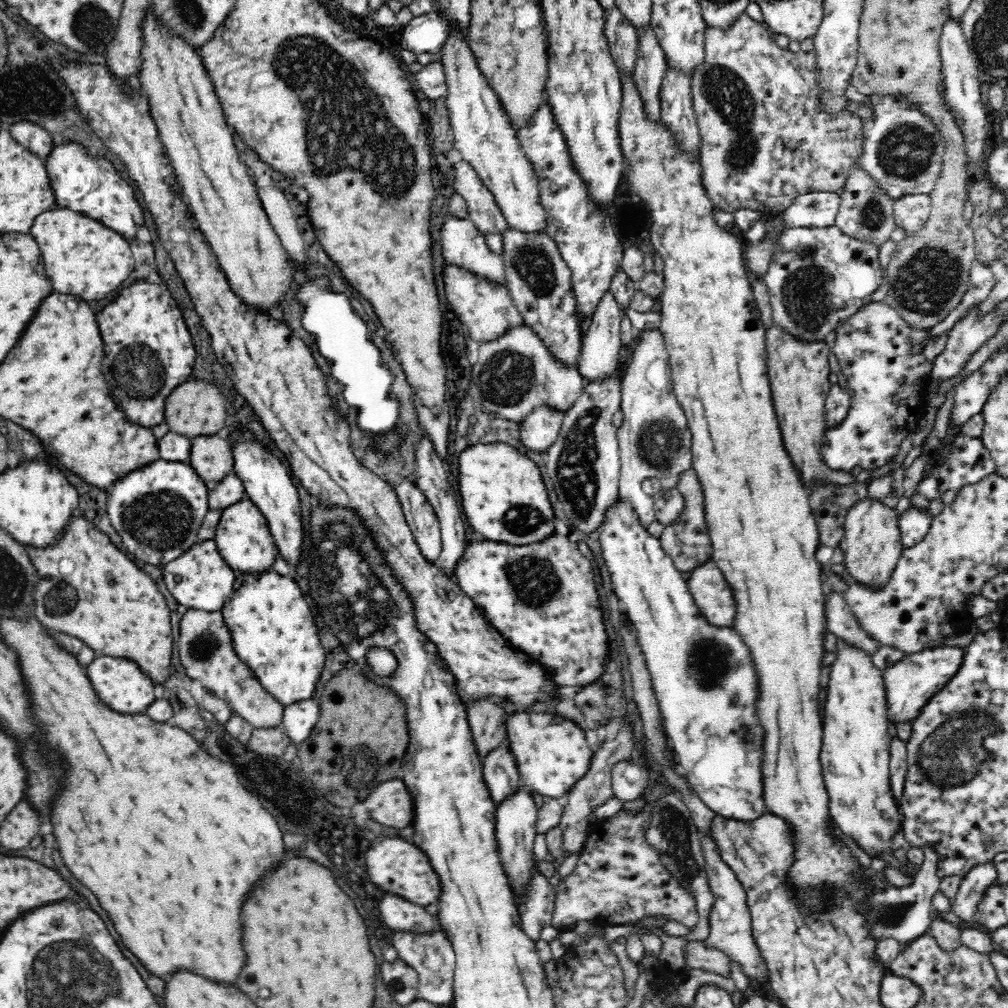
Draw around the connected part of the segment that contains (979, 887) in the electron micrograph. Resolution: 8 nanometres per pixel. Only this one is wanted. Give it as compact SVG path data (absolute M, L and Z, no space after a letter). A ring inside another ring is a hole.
M990 862L975 866L961 879L956 898L950 909L956 917L971 921L977 914L986 890L996 881L995 863Z

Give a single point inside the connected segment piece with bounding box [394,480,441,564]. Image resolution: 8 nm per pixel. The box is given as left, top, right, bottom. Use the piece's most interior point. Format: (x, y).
(420, 516)

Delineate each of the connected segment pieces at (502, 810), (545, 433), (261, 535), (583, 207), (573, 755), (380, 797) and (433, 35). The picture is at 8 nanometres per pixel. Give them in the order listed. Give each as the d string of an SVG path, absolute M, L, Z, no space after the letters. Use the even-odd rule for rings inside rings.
M518 786L516 794L508 794L508 798L504 798L496 808L495 832L499 855L508 875L510 886L517 894L524 894L524 888L528 886L528 878L532 875L535 858L532 844L537 835L535 825L538 809L530 792L526 792L521 786Z
M539 406L520 425L521 441L532 453L547 453L556 442L563 425L564 413L552 407Z
M244 498L222 511L213 539L226 564L236 574L260 574L260 572L266 572L272 568L278 556L278 549L266 517L260 512L260 509L250 499Z
M544 101L540 105L539 110L532 117L531 123L519 130L517 138L519 139L521 149L533 164L533 169L539 178L538 186L542 207L544 207L544 211L548 214L545 234L548 234L548 237L551 237L557 243L560 255L562 255L564 262L566 262L570 270L572 296L576 299L576 313L578 313L578 317L580 317L585 327L590 322L600 299L610 290L616 274L620 274L623 271L623 248L613 232L611 220L607 212L597 212L595 206L589 202L586 182L580 179L580 175L572 167L564 135L558 129L556 121L554 121L554 115L550 111L548 101ZM552 184L556 184L557 190L553 191L550 188Z
M520 712L512 714L506 726L510 750L516 758L518 772L534 792L542 794L543 797L560 799L560 796L567 795L574 788L574 784L588 772L592 750L586 744L586 736L576 724L562 720L562 716L560 722L556 722L556 716L552 714Z
M401 778L384 781L363 800L371 819L395 829L413 824L414 803Z
M436 11L412 19L403 26L402 46L416 55L439 54L449 37L448 20Z

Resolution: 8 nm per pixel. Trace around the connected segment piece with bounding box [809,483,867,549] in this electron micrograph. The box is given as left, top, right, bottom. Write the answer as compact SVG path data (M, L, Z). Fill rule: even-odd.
M867 484L816 486L809 493L822 545L835 549L845 538L844 521L849 510L867 496Z

